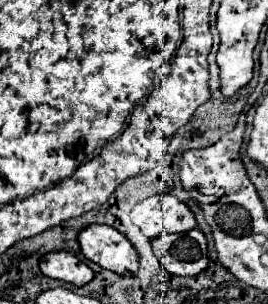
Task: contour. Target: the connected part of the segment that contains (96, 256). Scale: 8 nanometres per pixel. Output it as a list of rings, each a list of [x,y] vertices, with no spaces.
[[[89,224],[79,232],[79,246],[85,258],[117,274],[137,272],[137,252],[121,232],[105,224]]]

